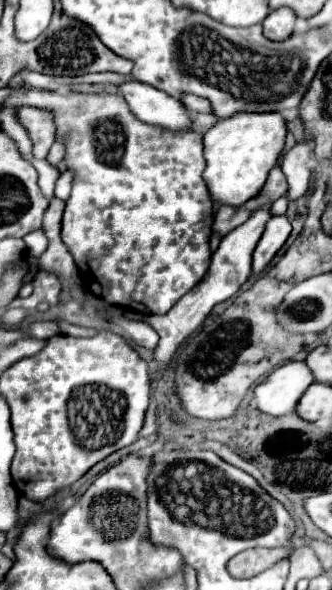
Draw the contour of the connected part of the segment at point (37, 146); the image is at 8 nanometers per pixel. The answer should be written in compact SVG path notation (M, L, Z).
M22 107L17 111L17 118L31 135L33 155L37 159L45 159L49 147L55 143L55 119L53 113L35 107Z

